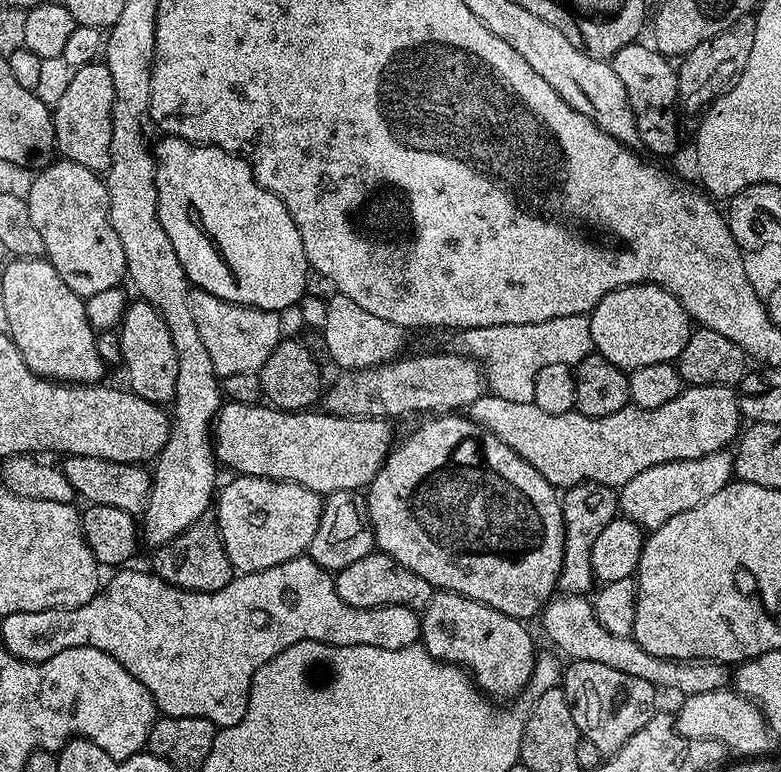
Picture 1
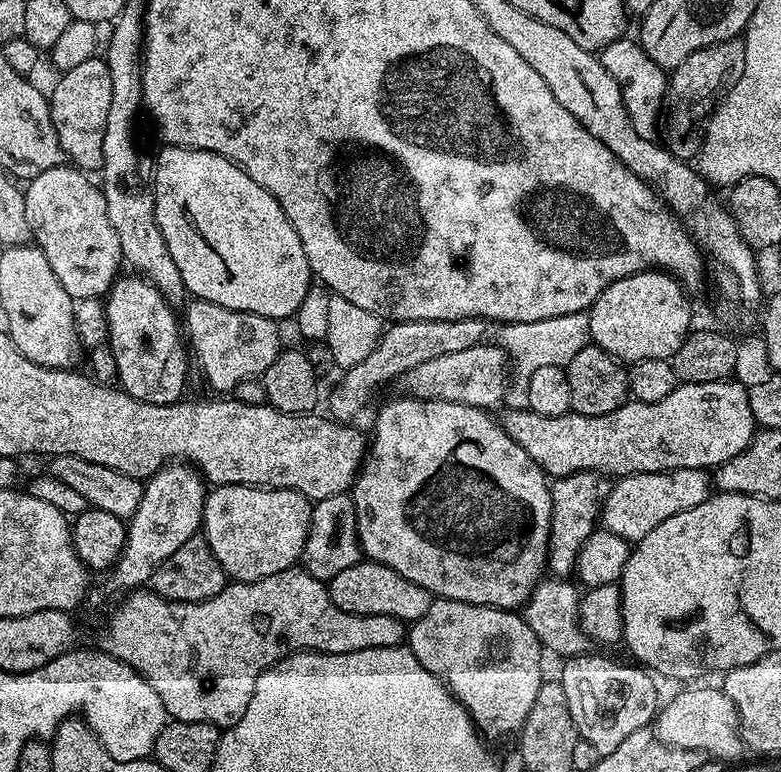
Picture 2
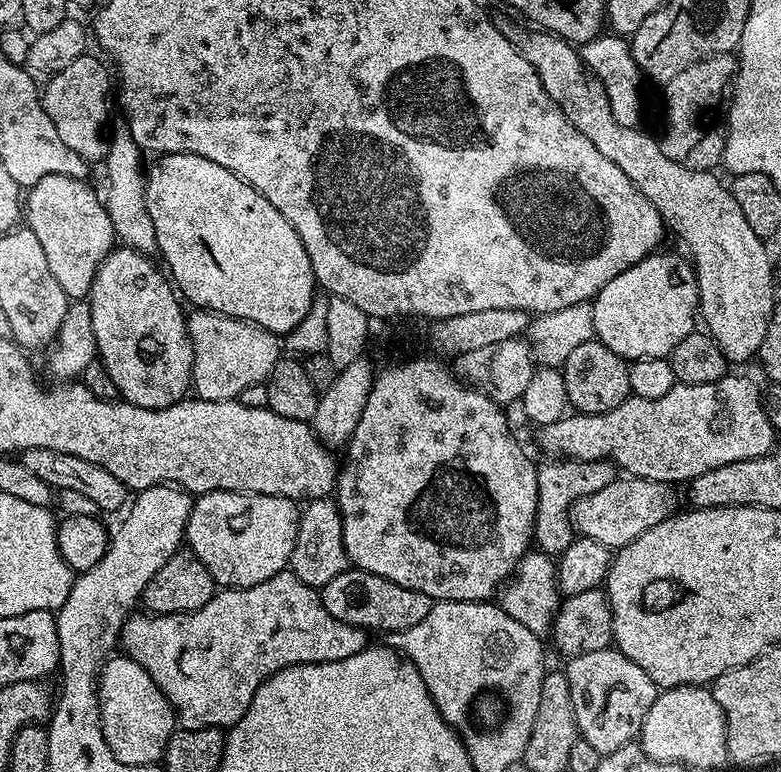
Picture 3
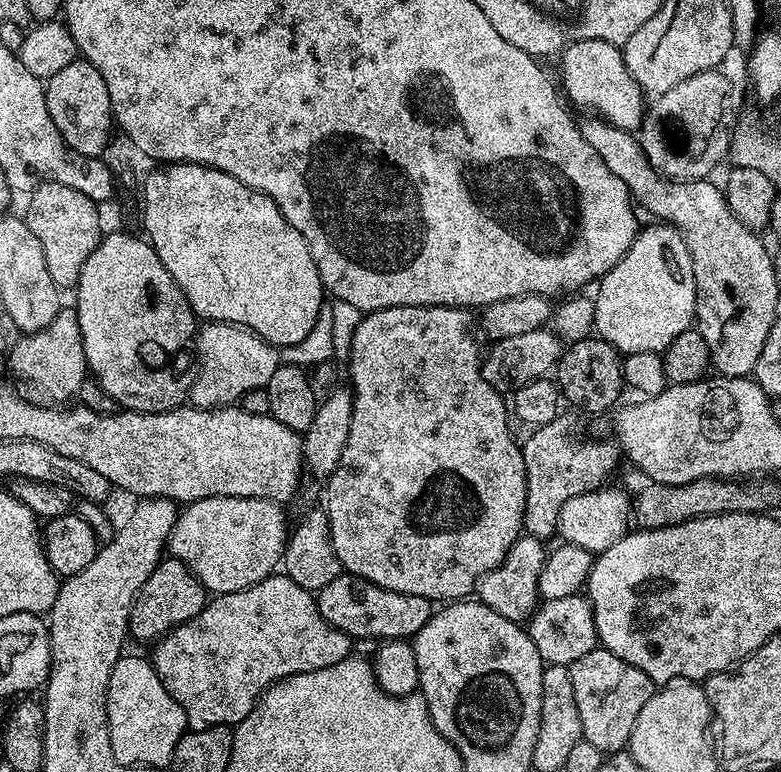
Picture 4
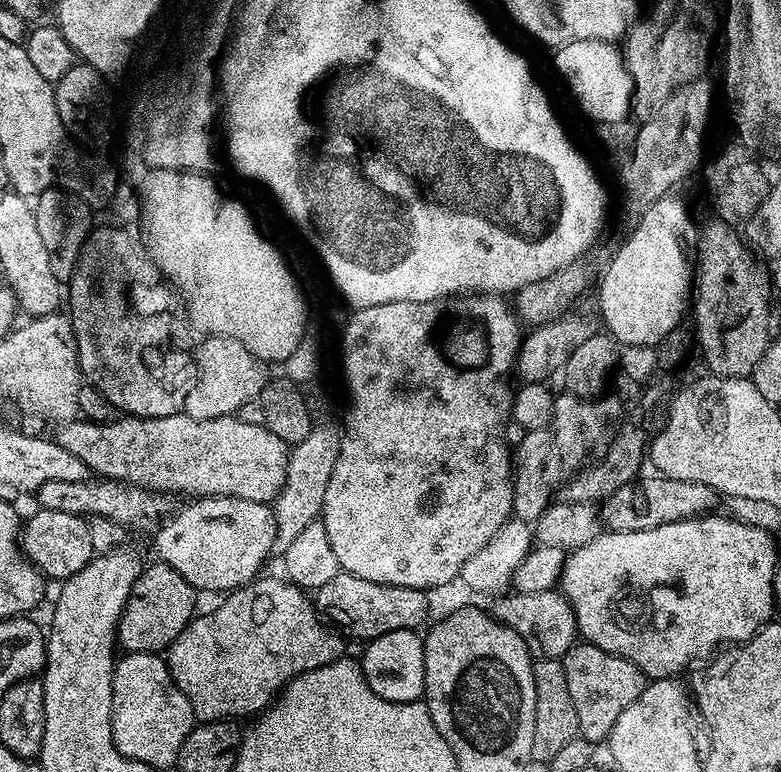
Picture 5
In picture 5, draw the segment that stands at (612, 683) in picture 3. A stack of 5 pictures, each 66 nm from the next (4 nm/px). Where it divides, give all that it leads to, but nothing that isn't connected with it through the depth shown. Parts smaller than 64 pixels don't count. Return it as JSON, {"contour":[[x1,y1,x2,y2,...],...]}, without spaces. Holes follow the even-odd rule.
{"contour":[[587,642,577,643,562,657,562,663,566,670,566,686,570,686,570,698,574,698,574,710,578,710,579,735,593,742,607,741,622,714,644,693,644,672,634,666,634,662]]}

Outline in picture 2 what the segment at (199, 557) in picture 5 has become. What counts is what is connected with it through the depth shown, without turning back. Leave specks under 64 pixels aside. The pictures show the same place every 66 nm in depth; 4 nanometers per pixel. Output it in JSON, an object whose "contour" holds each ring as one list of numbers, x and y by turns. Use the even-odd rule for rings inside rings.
{"contour":[[222,484,213,487,204,497,204,541,222,566,229,581,249,584,270,574,293,567,303,557,306,534,310,530,313,501,301,492,285,488,254,488,251,484]]}

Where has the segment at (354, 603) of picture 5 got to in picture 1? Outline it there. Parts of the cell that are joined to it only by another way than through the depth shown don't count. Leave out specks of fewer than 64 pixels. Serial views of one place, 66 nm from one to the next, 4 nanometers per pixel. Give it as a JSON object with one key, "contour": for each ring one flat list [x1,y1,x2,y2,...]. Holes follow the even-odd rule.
{"contour":[[379,550,366,554,366,558,358,558,358,562,335,573,334,579,338,598,355,608,406,606,422,610,430,602,434,591,426,578,418,578,414,570,406,570,406,566,394,562,394,558]]}

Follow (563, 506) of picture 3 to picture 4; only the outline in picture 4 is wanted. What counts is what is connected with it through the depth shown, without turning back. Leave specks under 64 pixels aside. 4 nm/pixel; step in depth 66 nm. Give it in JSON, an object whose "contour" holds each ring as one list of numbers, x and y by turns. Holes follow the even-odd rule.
{"contour":[[560,414,549,424,533,427,528,441,523,441,524,469,526,470,526,506,524,532,535,540,548,542,557,531,558,514,570,498,578,494,595,492,622,460,615,439,579,440,580,432,572,420]]}

